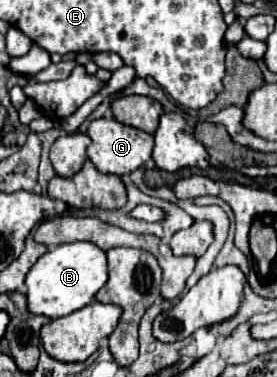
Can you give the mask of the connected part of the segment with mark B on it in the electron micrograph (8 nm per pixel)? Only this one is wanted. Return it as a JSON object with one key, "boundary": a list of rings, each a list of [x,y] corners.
{"boundary":[[[71,242],[61,244],[45,252],[29,270],[27,304],[31,314],[43,314],[47,318],[61,318],[95,300],[95,294],[107,282],[107,256],[93,242]]]}

